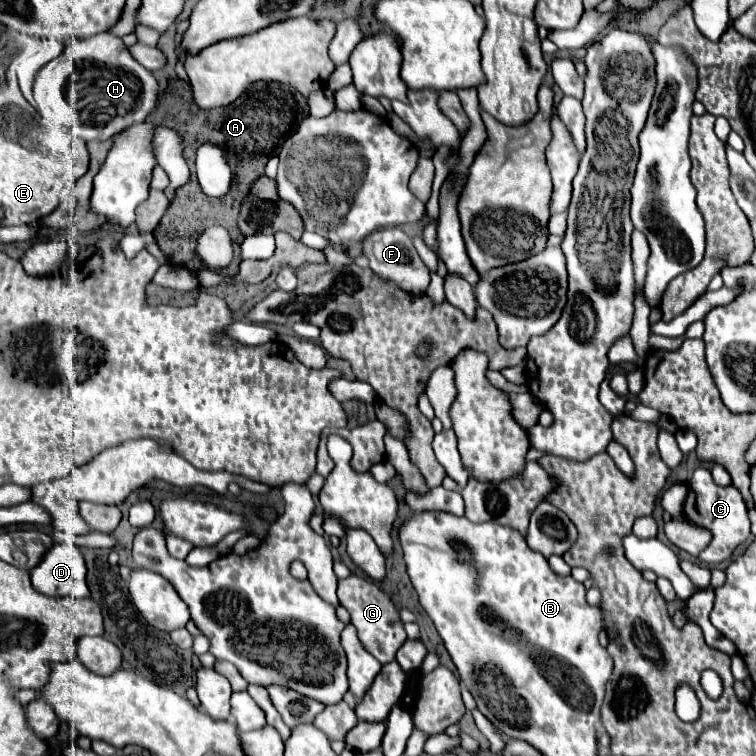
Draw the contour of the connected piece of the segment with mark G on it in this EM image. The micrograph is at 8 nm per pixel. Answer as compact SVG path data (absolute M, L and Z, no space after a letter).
M353 574L345 580L339 580L337 598L339 598L339 604L351 614L351 624L357 628L359 640L365 646L365 650L371 652L381 664L395 660L395 652L407 640L407 634L403 630L399 610L393 604L391 596L381 586L377 586L375 582L369 582L365 578L359 578Z

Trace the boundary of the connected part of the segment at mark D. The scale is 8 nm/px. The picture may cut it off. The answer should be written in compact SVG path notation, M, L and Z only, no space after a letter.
M55 544L31 570L31 582L35 590L47 596L87 598L89 588L85 582L85 574L87 568L79 548Z

